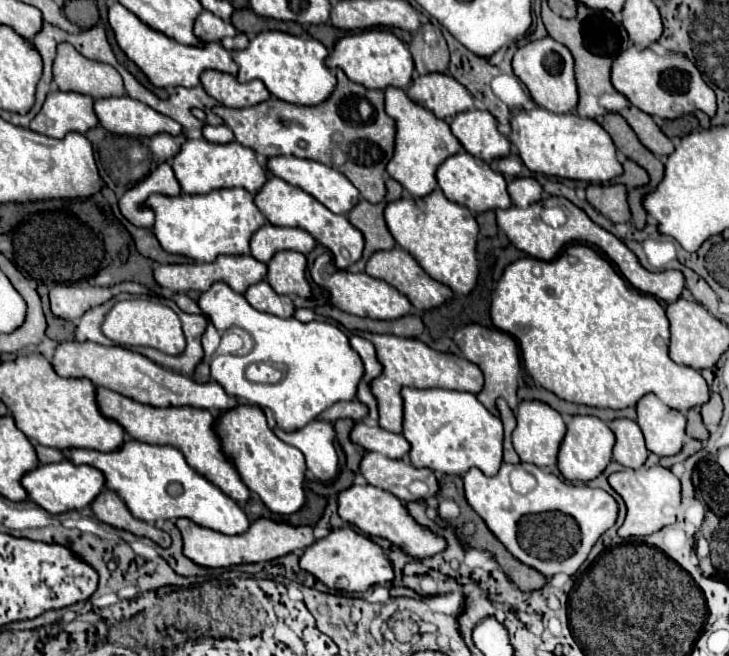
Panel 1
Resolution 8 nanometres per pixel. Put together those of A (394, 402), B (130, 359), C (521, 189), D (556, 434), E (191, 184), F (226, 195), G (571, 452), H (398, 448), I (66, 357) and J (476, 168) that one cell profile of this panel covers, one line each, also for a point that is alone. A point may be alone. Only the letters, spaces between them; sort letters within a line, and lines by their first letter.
A
B I
C
D
E
F
G
H
J

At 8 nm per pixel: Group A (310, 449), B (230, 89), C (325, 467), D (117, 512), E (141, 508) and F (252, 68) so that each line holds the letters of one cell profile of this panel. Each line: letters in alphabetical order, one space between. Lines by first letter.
A C
B
D
E
F

